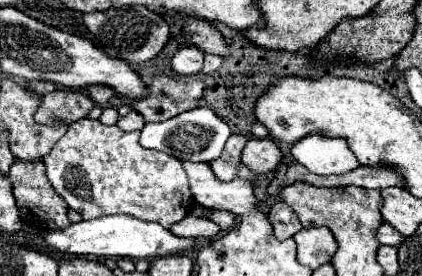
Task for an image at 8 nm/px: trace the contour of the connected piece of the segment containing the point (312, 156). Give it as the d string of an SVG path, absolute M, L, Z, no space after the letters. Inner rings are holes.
M313 134L293 144L291 154L309 172L319 176L345 174L359 166L355 154L349 150L343 138L325 138L325 136Z

